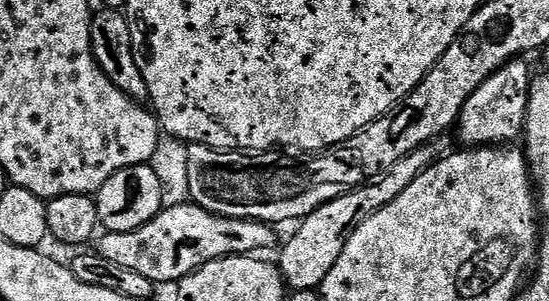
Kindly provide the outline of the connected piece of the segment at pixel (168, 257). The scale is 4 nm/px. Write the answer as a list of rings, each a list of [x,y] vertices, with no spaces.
[[[186,201],[174,207],[166,206],[154,219],[147,221],[139,229],[127,233],[110,231],[102,234],[99,253],[123,269],[132,269],[147,277],[154,285],[161,283],[180,284],[191,273],[216,259],[225,259],[229,255],[253,255],[265,253],[268,247],[276,248],[277,235],[268,223],[257,219],[232,219],[211,213],[198,207],[192,201]]]

